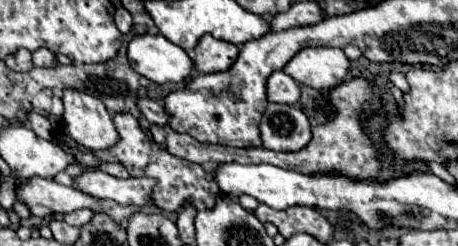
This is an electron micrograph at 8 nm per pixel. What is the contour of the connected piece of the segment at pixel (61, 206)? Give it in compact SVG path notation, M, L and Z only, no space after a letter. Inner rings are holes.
M32 177L28 183L20 185L16 189L16 199L26 203L32 211L32 215L38 217L50 217L54 213L72 213L78 209L92 209L94 213L100 213L100 201L76 187L66 187L56 183L54 179L42 179Z

